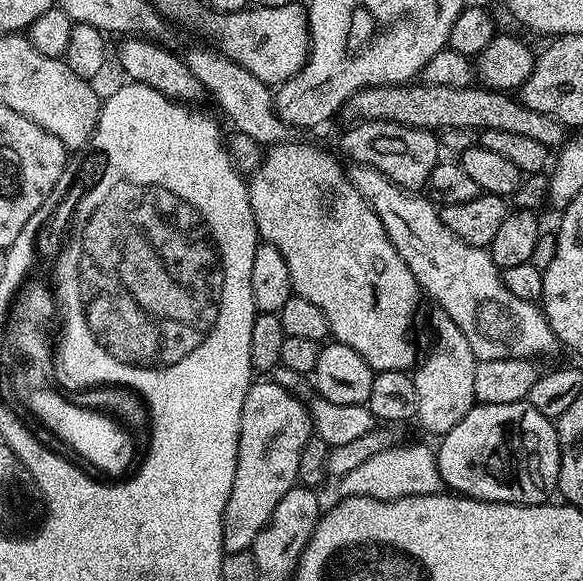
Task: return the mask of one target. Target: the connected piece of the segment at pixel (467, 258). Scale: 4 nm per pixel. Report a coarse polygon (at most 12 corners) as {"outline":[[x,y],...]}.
{"outline":[[353,163],[410,274],[477,361],[558,348],[487,248],[446,230],[427,195]]}

